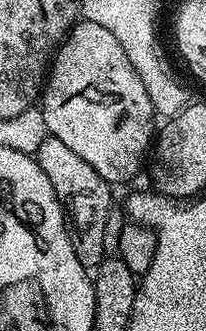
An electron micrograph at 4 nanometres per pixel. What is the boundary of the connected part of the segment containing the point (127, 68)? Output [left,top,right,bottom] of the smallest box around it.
[40,19,156,187]

